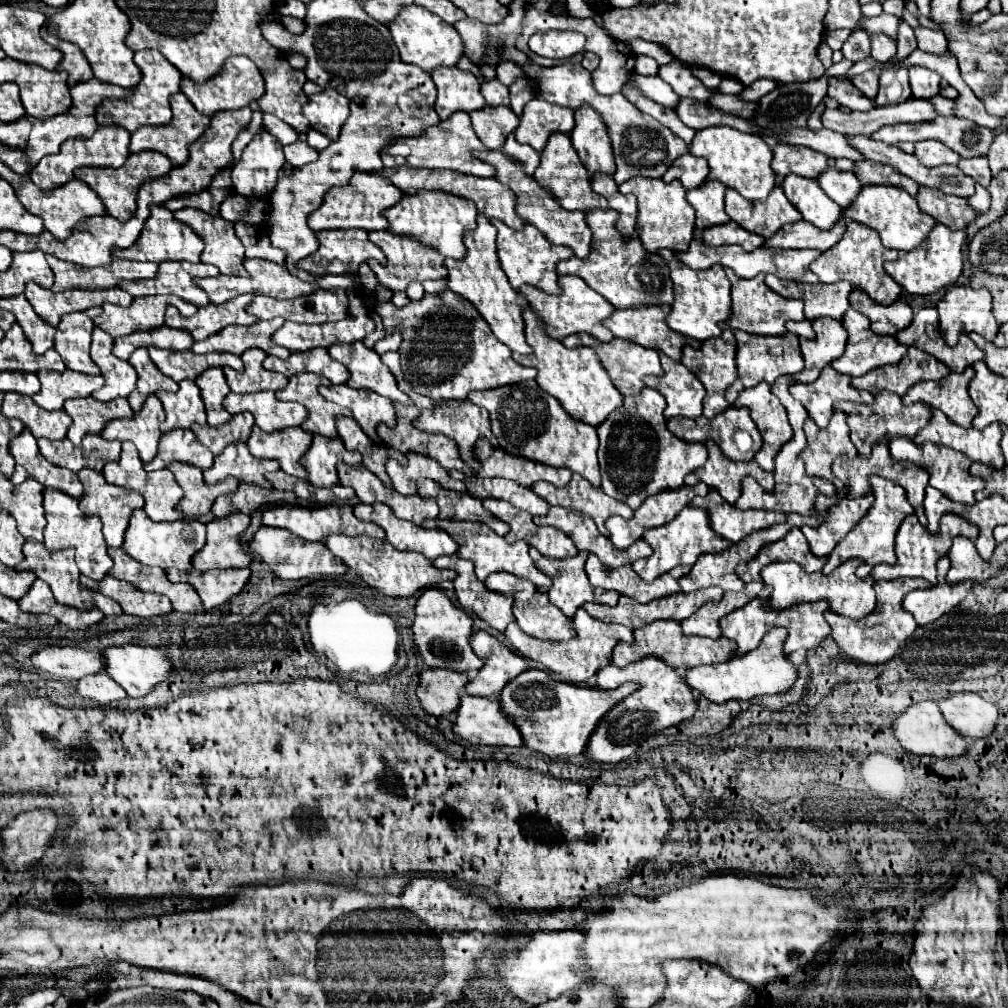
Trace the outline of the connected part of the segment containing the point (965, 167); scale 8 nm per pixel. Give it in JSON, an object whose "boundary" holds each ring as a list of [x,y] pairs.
{"boundary":[[[981,156],[981,158],[969,158],[969,160],[963,158],[959,162],[959,168],[961,168],[963,174],[971,176],[975,182],[979,182],[985,188],[991,182],[991,172],[989,172],[989,166],[987,166],[987,158],[985,156]]]}

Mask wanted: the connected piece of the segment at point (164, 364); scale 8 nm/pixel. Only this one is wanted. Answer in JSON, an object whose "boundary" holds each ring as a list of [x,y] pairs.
{"boundary":[[[149,348],[149,356],[155,362],[155,366],[175,382],[181,382],[185,378],[195,380],[203,370],[209,368],[207,356],[187,352],[167,352],[161,348]]]}

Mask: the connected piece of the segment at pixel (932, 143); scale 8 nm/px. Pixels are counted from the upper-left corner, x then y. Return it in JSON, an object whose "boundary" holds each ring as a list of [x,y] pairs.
{"boundary":[[[923,140],[915,144],[915,156],[925,166],[941,166],[941,164],[957,164],[959,156],[947,148],[943,142],[937,140]]]}

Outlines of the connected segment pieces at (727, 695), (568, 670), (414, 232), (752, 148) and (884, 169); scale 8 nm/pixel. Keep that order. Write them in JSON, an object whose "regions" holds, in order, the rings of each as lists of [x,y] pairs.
{"regions":[[[[771,628],[761,644],[747,654],[735,654],[731,660],[713,664],[713,666],[697,666],[685,672],[685,682],[691,690],[705,696],[709,702],[727,702],[727,700],[755,700],[763,694],[785,692],[793,686],[797,678],[797,668],[787,662],[783,654],[783,640],[787,636],[785,628]]],[[[579,608],[579,612],[575,612],[575,616],[571,618],[571,624],[575,628],[575,636],[567,642],[545,642],[545,640],[537,640],[537,638],[531,638],[527,636],[525,632],[521,632],[521,628],[511,622],[507,628],[505,628],[505,636],[509,638],[509,642],[515,646],[515,650],[523,656],[523,658],[529,658],[529,660],[537,660],[541,662],[549,672],[553,674],[559,674],[563,676],[565,682],[571,682],[571,684],[583,684],[583,680],[591,678],[599,668],[607,666],[609,664],[609,658],[611,658],[611,650],[613,646],[619,642],[619,640],[627,640],[631,642],[633,640],[633,630],[627,628],[627,626],[619,626],[619,624],[605,624],[605,622],[599,622],[595,618],[591,618],[585,610]]],[[[417,192],[403,194],[399,204],[387,208],[383,216],[389,220],[389,232],[413,236],[415,240],[437,248],[443,256],[463,258],[463,232],[475,228],[477,208],[471,204],[471,200],[463,200],[461,196],[451,196],[447,192]]],[[[711,126],[707,130],[699,130],[693,138],[689,152],[707,158],[709,162],[709,180],[719,180],[727,188],[737,190],[745,200],[761,202],[767,200],[769,192],[777,184],[777,176],[771,170],[773,152],[769,144],[757,134],[745,134],[731,126]]],[[[859,160],[855,162],[855,170],[857,178],[861,180],[863,186],[899,186],[899,188],[907,188],[907,192],[915,198],[919,192],[919,184],[911,178],[905,178],[901,172],[895,172],[895,168],[887,166],[887,164],[879,164],[879,162],[871,162],[871,160]]]]}

